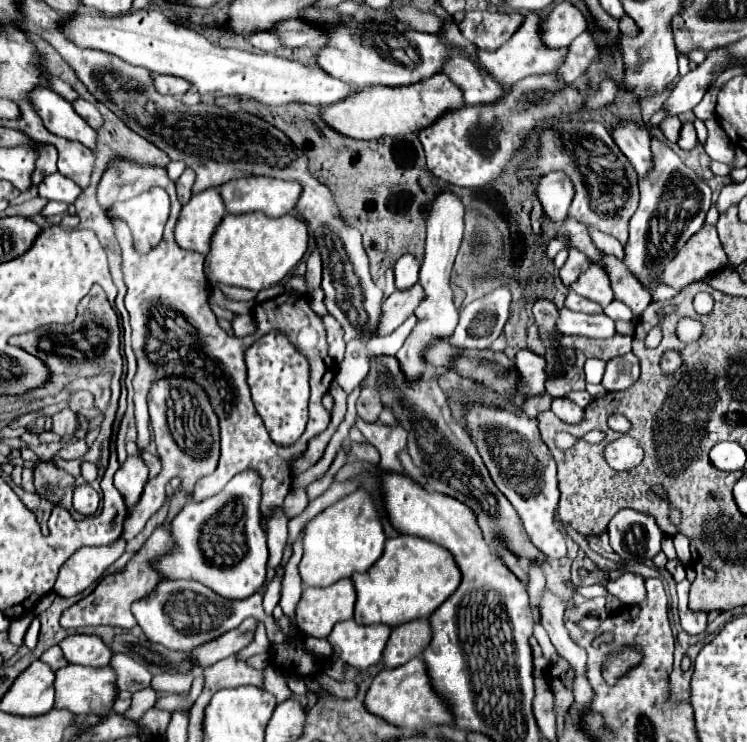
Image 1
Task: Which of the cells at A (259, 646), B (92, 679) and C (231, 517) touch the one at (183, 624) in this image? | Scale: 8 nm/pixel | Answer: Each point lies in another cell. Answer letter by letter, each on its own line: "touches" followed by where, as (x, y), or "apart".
A: touches (265, 631)
B: apart
C: touches (212, 588)

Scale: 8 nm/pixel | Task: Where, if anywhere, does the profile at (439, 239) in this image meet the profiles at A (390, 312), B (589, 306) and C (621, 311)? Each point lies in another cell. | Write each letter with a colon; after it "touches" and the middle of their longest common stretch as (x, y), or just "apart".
A: touches (420, 298)
B: apart
C: apart

